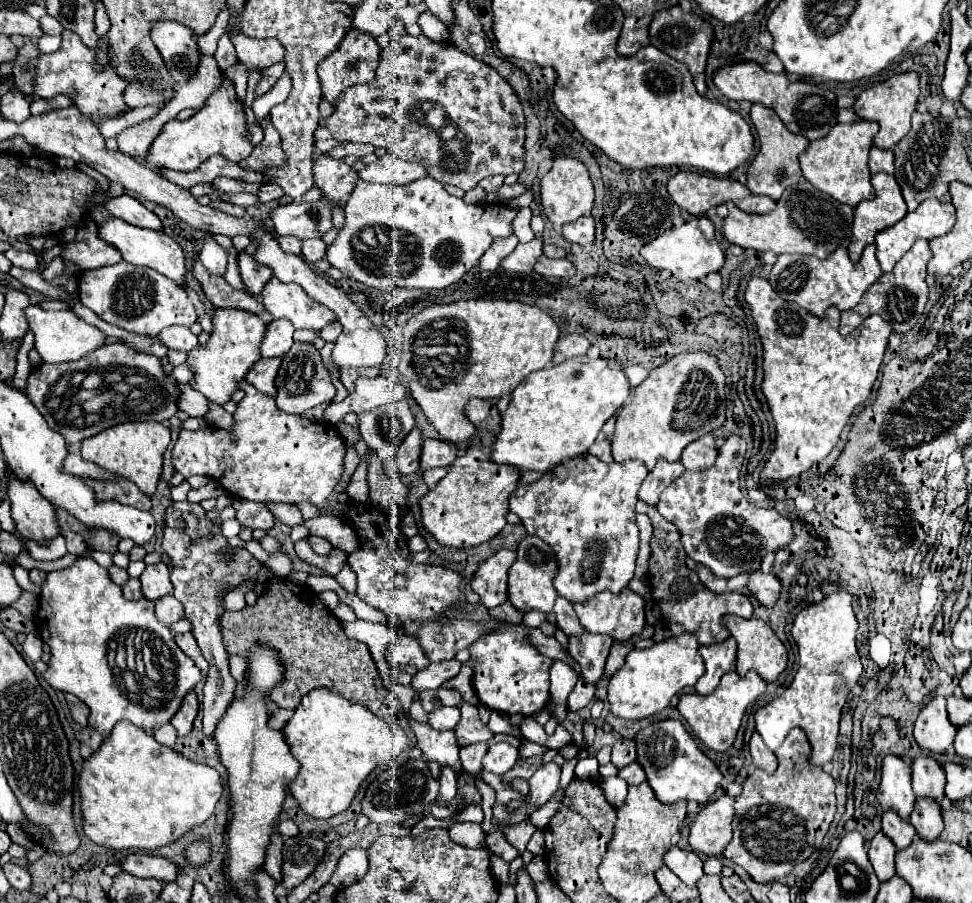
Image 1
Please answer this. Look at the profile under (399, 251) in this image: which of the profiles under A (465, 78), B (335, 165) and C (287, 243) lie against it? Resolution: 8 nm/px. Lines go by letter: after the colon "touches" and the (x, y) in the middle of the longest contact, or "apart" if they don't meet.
A: touches (435, 179)
B: touches (351, 193)
C: apart

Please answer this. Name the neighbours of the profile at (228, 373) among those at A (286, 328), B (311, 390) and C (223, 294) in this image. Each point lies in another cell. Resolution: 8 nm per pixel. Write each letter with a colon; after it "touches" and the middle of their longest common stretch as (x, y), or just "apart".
A: touches (263, 338)
B: apart
C: touches (240, 309)

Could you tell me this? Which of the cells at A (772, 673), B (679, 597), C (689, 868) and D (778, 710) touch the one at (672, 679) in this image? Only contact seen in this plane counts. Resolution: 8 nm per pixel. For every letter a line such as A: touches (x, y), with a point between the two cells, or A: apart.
A: apart
B: touches (689, 633)
C: apart
D: apart

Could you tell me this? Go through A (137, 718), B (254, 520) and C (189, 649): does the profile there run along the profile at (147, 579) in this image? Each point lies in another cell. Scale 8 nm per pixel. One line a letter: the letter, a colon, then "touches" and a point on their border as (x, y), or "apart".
A: touches (148, 599)
B: apart
C: apart

